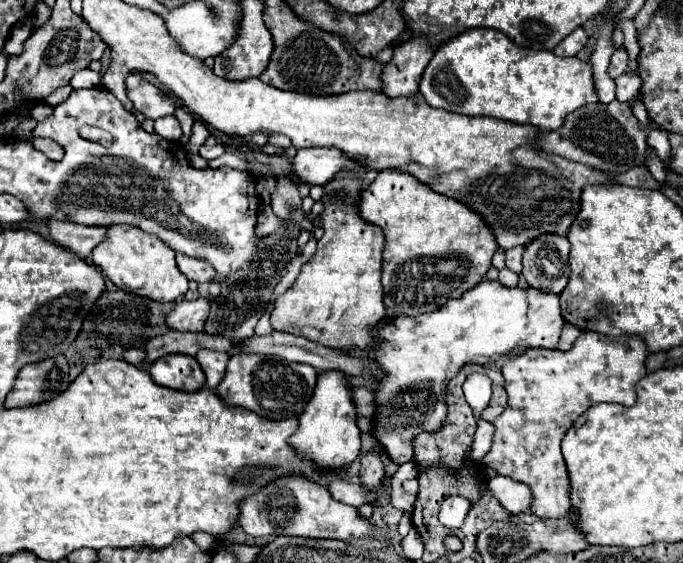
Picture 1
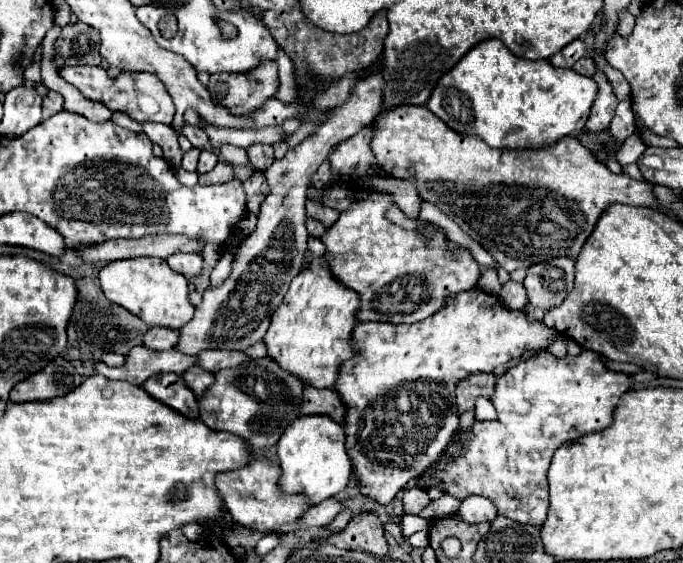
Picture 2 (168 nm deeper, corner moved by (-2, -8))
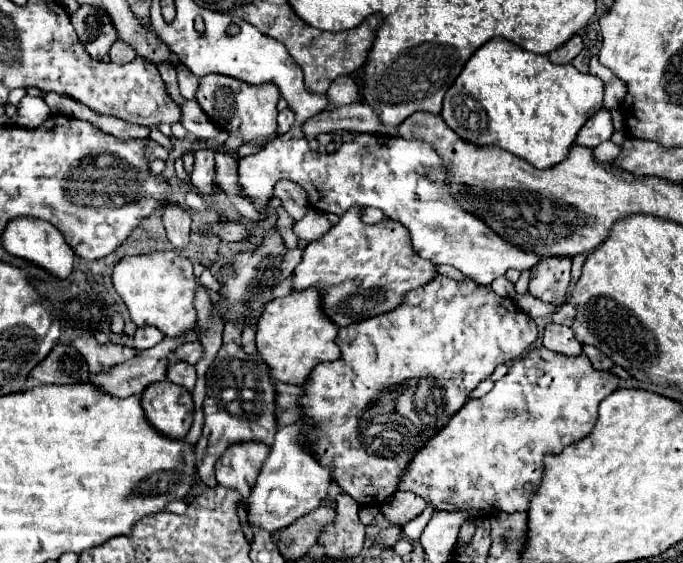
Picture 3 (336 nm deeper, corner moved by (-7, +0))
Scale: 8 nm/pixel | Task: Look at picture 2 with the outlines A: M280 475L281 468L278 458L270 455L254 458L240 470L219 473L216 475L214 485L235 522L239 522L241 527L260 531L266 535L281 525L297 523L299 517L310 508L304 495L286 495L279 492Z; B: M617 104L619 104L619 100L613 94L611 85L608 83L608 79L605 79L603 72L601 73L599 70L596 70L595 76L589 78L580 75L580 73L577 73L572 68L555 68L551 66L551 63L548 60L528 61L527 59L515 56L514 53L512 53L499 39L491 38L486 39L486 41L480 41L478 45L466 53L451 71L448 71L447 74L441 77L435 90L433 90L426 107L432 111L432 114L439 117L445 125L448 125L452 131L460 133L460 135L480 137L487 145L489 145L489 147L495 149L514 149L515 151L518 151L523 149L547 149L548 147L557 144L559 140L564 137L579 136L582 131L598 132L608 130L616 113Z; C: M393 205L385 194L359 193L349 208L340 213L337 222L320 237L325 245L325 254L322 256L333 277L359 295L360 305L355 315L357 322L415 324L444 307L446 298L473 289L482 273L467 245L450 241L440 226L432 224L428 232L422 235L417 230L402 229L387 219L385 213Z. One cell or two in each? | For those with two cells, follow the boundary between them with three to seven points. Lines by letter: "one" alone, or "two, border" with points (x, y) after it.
A: one
B: two, border (591, 78), (597, 86), (597, 94), (589, 109), (583, 130)
C: one

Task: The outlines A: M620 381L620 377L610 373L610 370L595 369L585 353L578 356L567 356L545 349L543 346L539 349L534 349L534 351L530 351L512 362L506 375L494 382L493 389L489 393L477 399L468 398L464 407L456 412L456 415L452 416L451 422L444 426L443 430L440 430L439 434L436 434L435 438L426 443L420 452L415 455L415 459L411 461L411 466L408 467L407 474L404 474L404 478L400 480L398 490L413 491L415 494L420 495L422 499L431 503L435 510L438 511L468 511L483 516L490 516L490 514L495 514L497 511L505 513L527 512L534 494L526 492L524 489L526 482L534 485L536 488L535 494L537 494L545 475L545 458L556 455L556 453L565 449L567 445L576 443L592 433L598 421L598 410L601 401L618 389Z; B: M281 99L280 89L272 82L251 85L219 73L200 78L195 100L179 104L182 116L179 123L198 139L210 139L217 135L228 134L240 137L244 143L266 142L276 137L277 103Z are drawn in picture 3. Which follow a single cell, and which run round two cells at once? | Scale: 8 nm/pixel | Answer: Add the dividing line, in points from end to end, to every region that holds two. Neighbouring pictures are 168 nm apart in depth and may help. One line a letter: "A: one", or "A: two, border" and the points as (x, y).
A: one
B: two, border (195, 99), (199, 106), (228, 133)

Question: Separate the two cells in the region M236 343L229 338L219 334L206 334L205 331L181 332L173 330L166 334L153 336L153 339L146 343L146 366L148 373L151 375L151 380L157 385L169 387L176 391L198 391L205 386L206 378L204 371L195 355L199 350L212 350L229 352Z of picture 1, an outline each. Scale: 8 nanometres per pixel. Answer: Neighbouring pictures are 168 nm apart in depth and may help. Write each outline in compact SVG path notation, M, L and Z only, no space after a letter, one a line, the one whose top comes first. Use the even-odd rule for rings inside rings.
M173 330L163 335L153 336L153 339L146 343L146 347L144 347L146 365L170 354L195 356L199 350L229 352L229 349L235 344L229 338L219 334Z
M185 354L164 355L164 358L146 365L151 380L157 385L176 391L198 391L206 378L195 356Z

